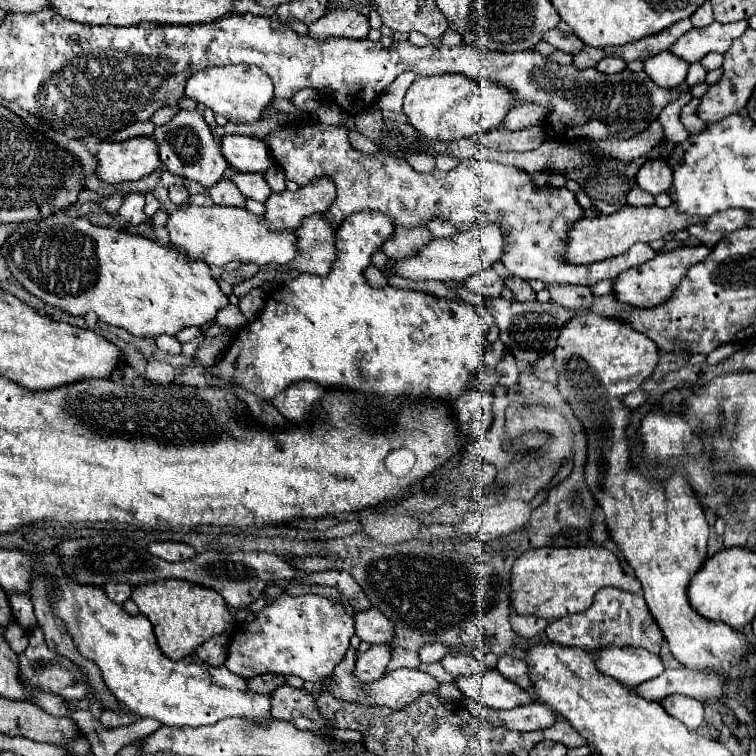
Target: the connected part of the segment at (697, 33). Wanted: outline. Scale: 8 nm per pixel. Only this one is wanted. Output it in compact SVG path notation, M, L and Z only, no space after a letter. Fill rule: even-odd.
M714 21L708 27L690 29L688 33L684 33L670 47L670 51L676 53L678 57L686 59L688 63L696 63L712 51L726 53L728 47L732 45L732 41L736 37L740 37L746 29L748 29L746 21L734 21L734 23L726 23L726 25L720 25L718 21Z

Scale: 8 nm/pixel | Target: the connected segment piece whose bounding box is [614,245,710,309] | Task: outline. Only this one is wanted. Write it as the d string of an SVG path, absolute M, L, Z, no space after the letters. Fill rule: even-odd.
M690 245L690 247L682 247L682 249L672 249L666 253L658 253L654 259L632 267L628 271L624 271L616 281L614 281L614 291L618 301L634 305L634 307L642 307L642 309L650 309L650 307L658 307L662 303L666 303L674 291L678 289L680 281L686 277L688 269L694 263L704 261L710 255L710 247L706 245Z

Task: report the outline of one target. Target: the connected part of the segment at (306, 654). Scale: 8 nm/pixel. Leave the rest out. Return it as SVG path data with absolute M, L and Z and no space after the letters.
M314 593L300 597L278 595L256 615L254 621L234 631L224 665L244 679L274 673L284 677L296 675L306 681L320 681L334 671L336 663L340 663L352 635L354 619L338 601Z

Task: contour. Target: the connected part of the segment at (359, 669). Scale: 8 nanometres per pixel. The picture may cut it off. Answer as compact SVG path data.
M372 645L364 655L358 655L354 677L360 683L372 683L384 675L384 669L390 661L390 647L386 645Z

